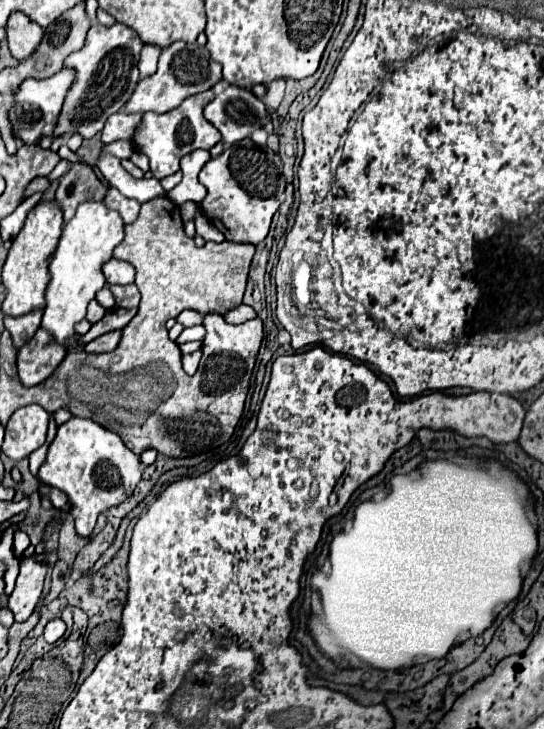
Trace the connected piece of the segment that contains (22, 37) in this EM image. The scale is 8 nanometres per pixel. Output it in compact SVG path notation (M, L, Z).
M14 12L10 14L10 20L6 24L6 38L12 56L24 60L40 46L44 38L44 28L32 22L26 14Z

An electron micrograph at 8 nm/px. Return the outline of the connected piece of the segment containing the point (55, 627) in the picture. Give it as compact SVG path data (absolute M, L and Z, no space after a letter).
M54 618L54 620L50 620L50 622L46 624L46 628L44 628L44 640L50 642L50 644L54 644L54 642L58 642L58 640L64 636L64 632L66 632L64 620L62 620L62 618Z

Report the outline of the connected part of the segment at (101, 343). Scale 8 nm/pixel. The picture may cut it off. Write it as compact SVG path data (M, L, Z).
M120 330L114 332L114 334L102 334L96 340L88 342L84 346L84 350L86 352L112 352L120 344L120 338L122 338L122 332Z

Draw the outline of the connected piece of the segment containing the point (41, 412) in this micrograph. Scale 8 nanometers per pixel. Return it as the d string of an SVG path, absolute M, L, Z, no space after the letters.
M30 404L30 406L18 408L6 424L2 452L14 462L30 456L46 442L48 420L50 420L50 414L42 406Z

